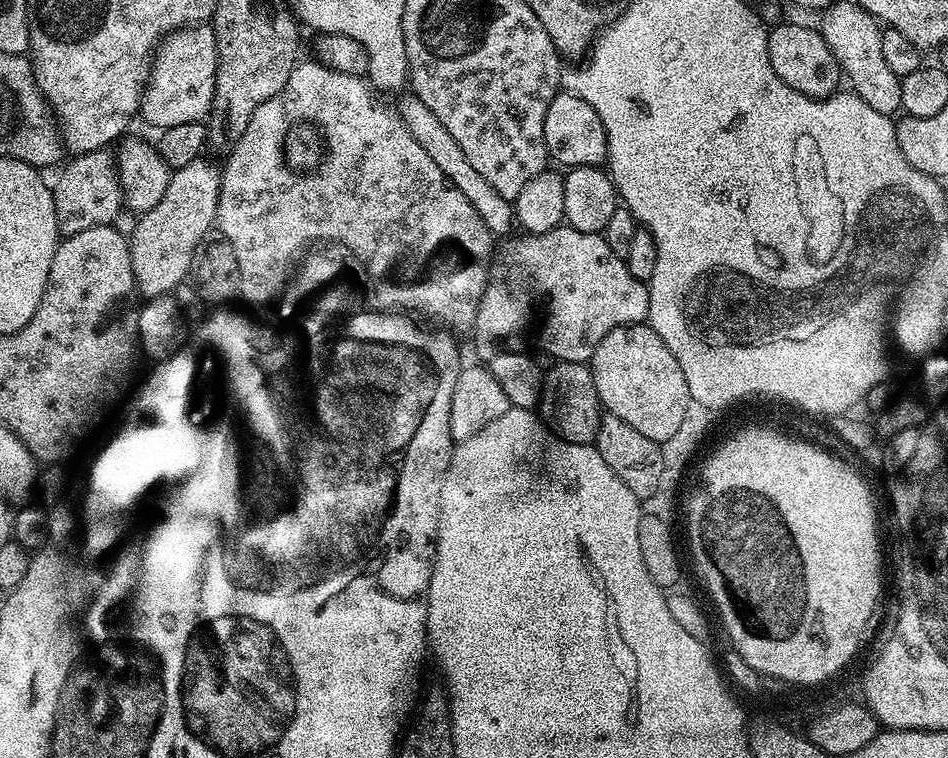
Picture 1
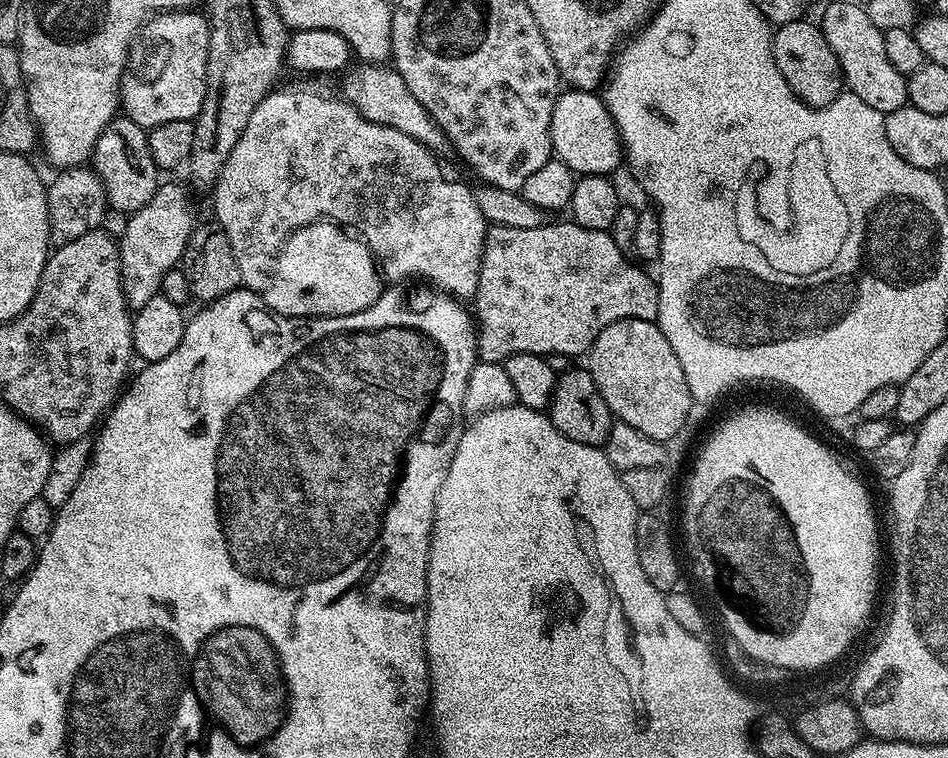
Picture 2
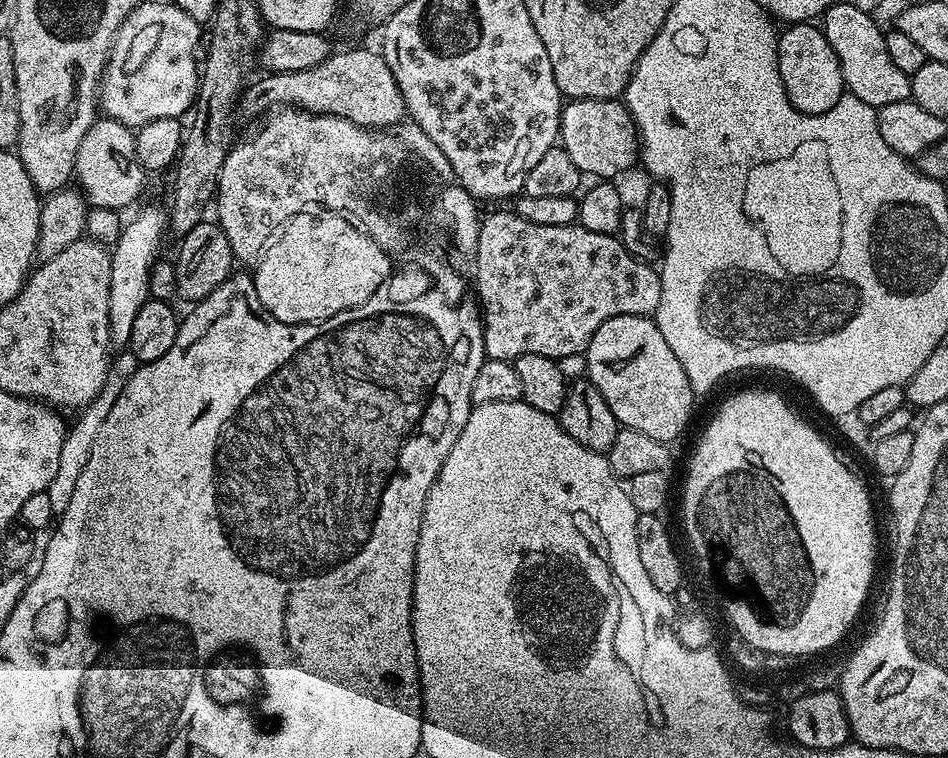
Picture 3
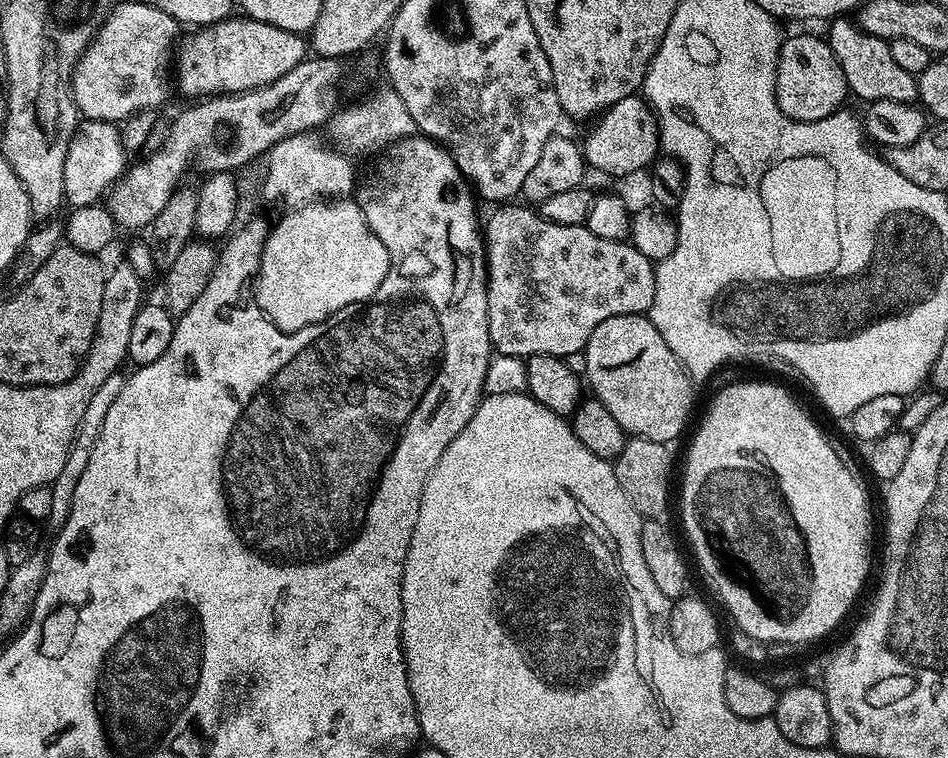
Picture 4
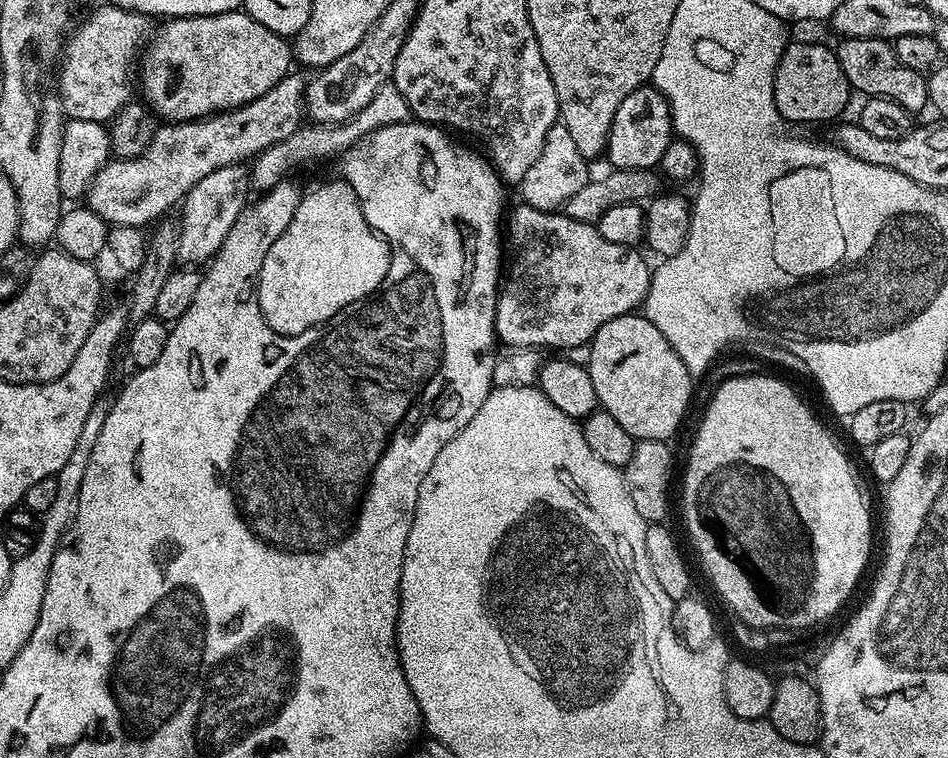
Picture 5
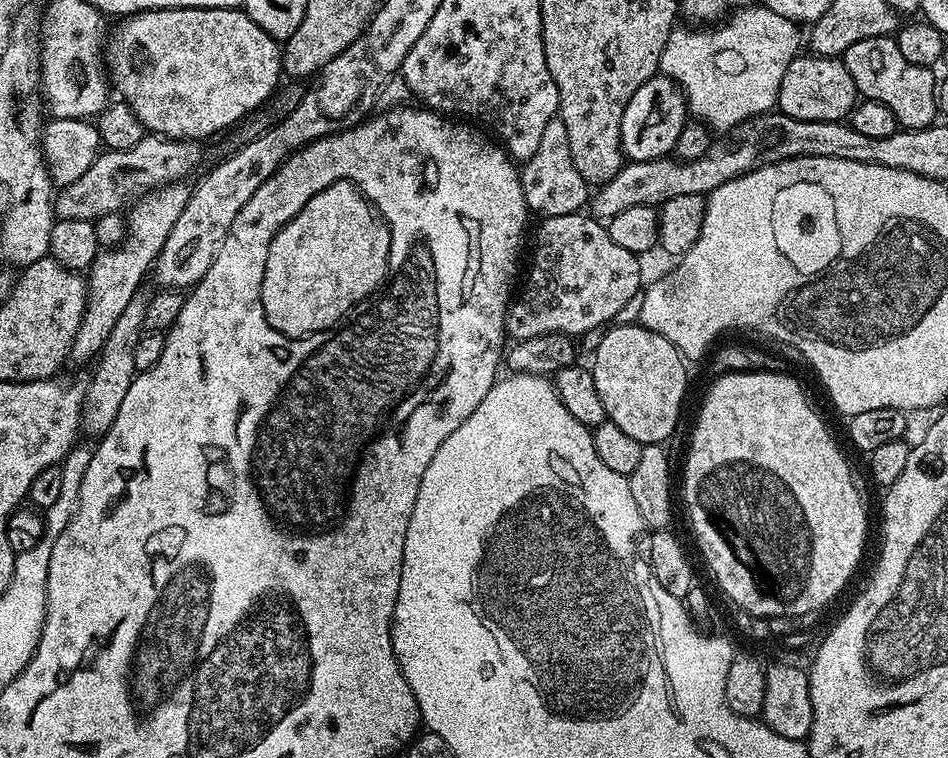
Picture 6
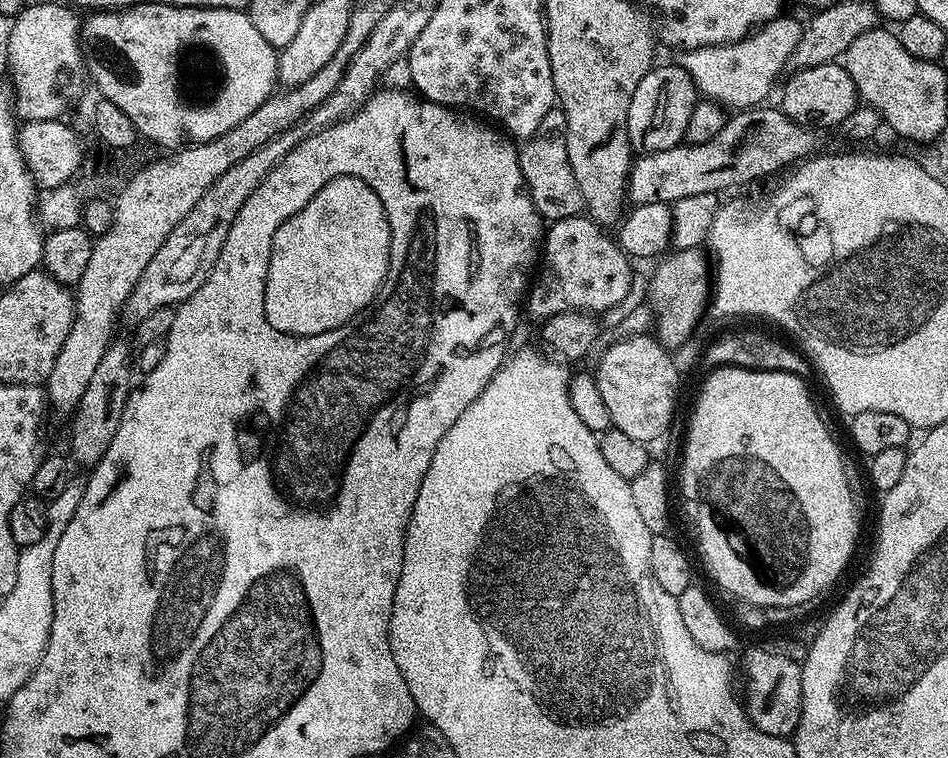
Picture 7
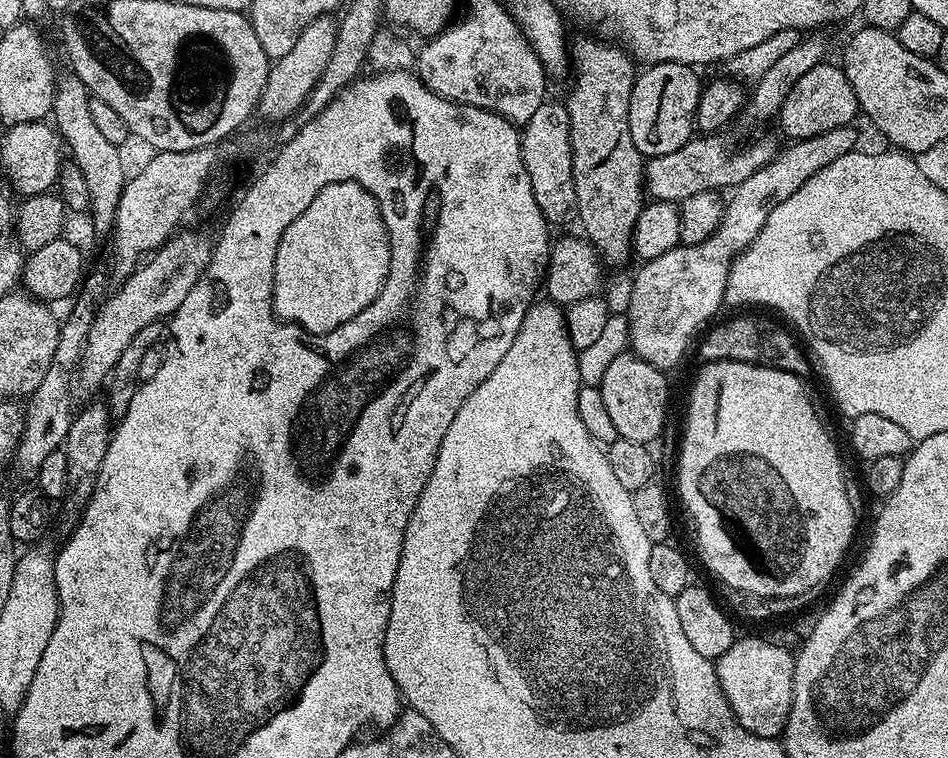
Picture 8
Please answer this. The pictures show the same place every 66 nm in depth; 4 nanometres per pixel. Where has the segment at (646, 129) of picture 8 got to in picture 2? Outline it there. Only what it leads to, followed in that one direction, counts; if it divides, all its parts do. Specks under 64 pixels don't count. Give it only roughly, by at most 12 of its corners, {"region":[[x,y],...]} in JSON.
{"region":[[561,91],[552,156],[580,176],[622,164],[620,132],[595,91]]}

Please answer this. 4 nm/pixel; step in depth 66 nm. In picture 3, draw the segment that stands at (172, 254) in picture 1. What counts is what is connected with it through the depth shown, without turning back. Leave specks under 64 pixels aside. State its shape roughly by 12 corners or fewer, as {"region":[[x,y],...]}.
{"region":[[162,207],[125,223],[111,249],[110,338],[127,345],[168,232]]}

